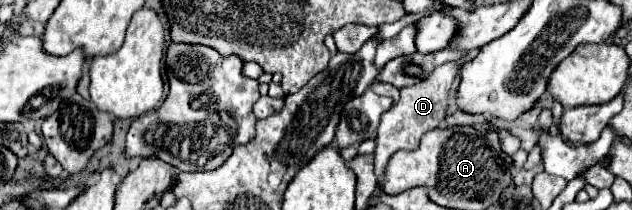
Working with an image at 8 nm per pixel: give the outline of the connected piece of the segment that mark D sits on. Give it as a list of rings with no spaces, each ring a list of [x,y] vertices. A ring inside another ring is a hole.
[[[462,60],[456,62],[446,62],[438,68],[434,68],[434,72],[408,88],[400,88],[400,100],[394,108],[386,110],[382,114],[382,122],[378,128],[378,138],[376,138],[376,176],[378,180],[382,180],[384,176],[384,168],[390,160],[390,156],[398,150],[414,150],[420,144],[420,138],[428,132],[434,130],[442,120],[444,120],[444,112],[446,112],[446,100],[448,100],[448,90],[452,86],[452,80],[456,76],[456,72],[460,70]]]

